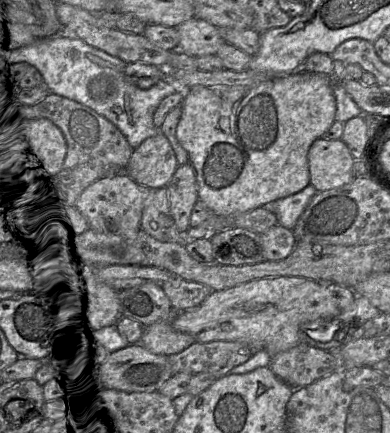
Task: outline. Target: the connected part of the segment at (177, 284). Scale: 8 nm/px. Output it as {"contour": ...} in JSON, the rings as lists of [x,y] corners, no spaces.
{"contour":[[[178,276],[166,280],[161,287],[172,304],[173,314],[199,306],[211,293],[209,287]]]}

